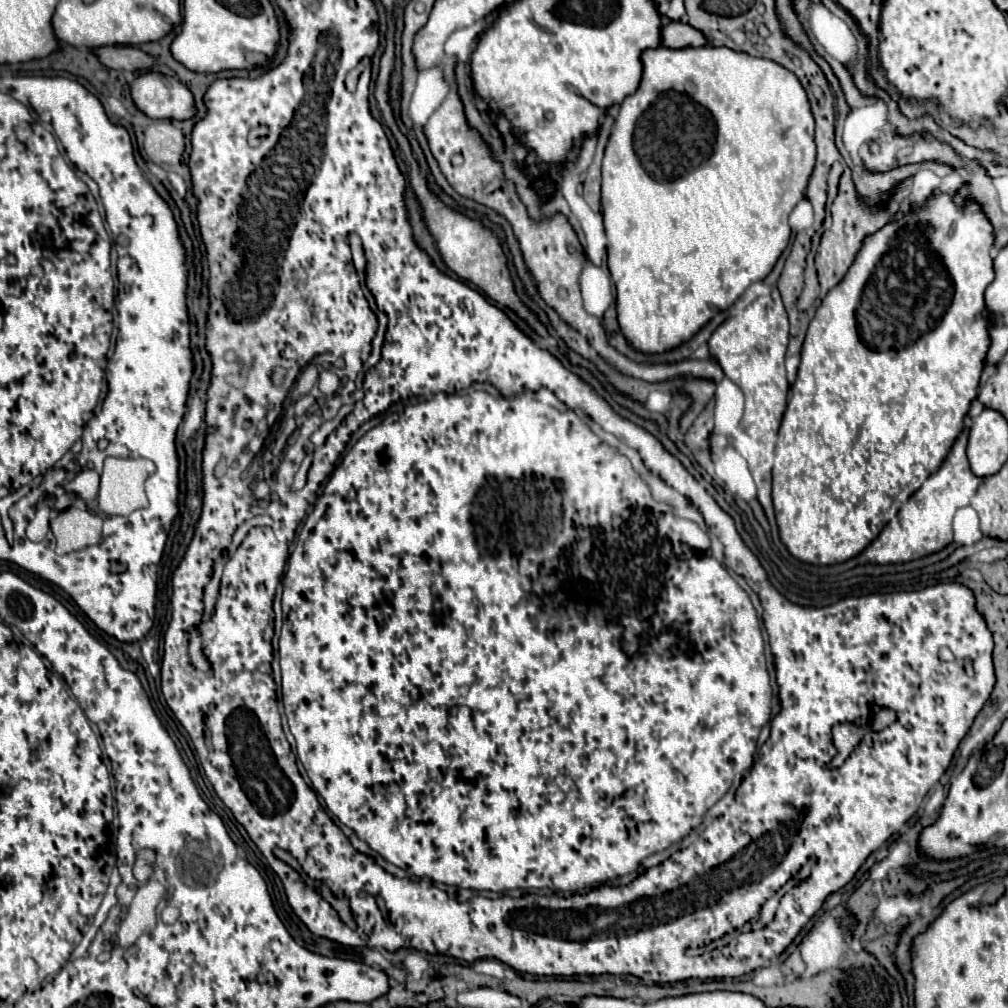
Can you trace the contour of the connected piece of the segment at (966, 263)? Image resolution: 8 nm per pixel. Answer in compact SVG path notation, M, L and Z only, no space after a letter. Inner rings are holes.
M954 194L934 196L928 200L924 210L918 212L916 216L914 212L910 212L902 220L886 224L880 232L866 238L862 250L858 252L858 258L854 260L854 266L848 270L846 278L834 290L830 290L830 294L826 294L820 308L816 310L814 320L810 322L804 348L802 348L798 378L791 386L786 412L784 412L782 426L778 432L776 450L774 450L774 468L772 468L772 500L774 500L780 540L788 548L788 552L800 562L816 564L816 566L832 566L832 564L840 564L858 556L880 534L880 530L898 514L902 504L922 486L922 482L930 474L934 474L934 470L938 470L938 466L944 462L950 446L954 444L958 432L962 430L964 416L968 414L970 402L978 394L980 372L984 368L986 350L990 346L984 290L994 280L994 268L992 268L992 256L990 256L994 234L992 234L990 222L986 222L986 216L982 214L982 208L978 204L972 204L966 200L964 208L960 210L952 202L952 198ZM892 248L896 248L896 254L898 254L898 268L894 264L894 258L890 258L892 260L890 264L884 264L886 260L884 256L890 254Z

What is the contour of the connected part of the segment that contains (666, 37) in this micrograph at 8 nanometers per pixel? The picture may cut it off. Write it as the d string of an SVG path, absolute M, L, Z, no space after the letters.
M670 22L666 26L662 26L662 46L666 48L698 48L698 46L706 46L706 38L702 38L702 34L698 34L698 30L694 30L688 24L682 22Z

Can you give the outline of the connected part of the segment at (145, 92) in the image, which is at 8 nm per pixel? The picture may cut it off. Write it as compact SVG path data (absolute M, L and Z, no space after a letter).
M144 72L128 86L136 108L148 118L188 120L196 112L192 92L176 76Z

